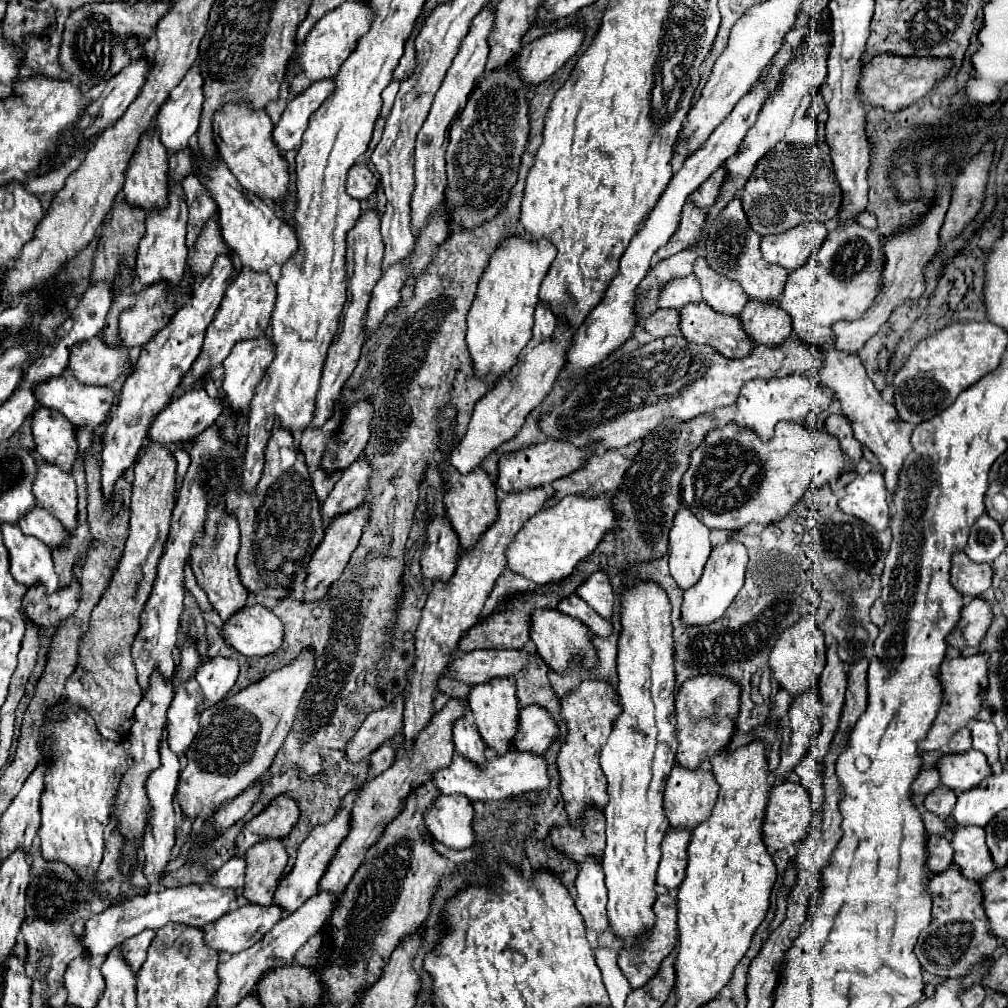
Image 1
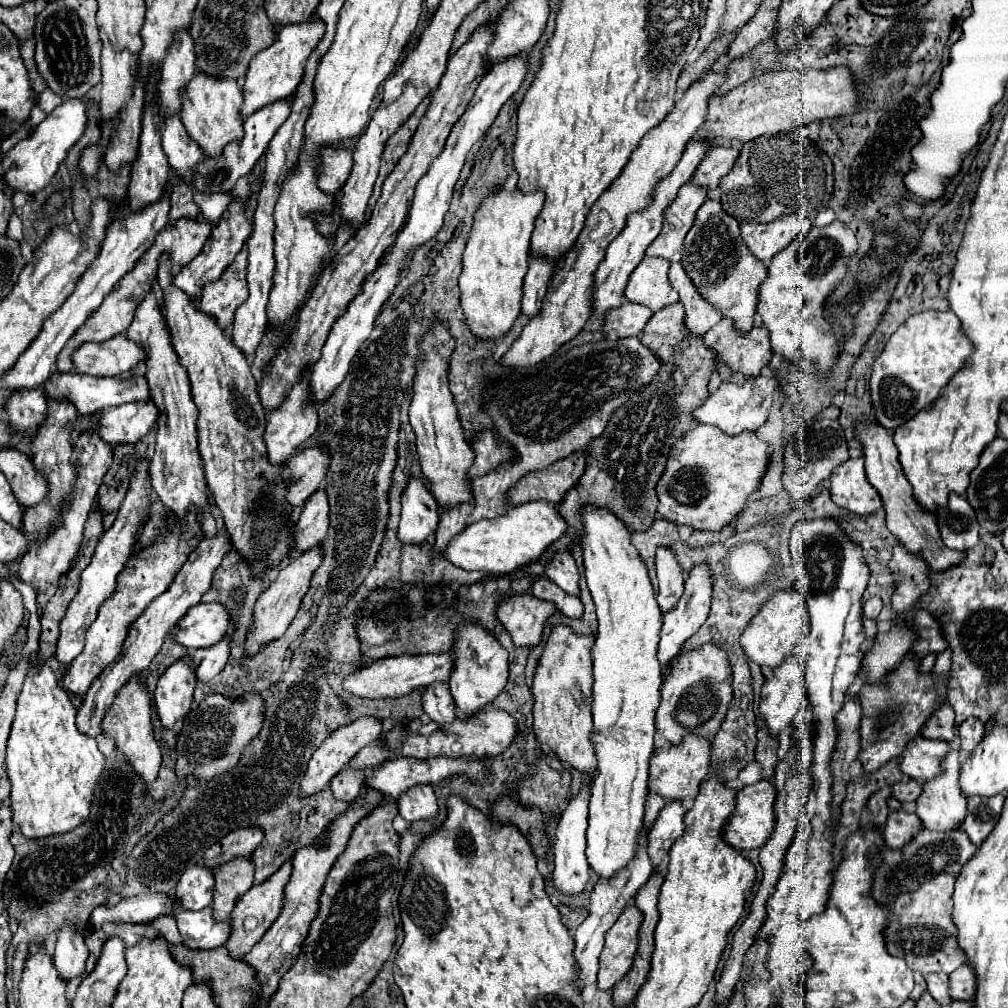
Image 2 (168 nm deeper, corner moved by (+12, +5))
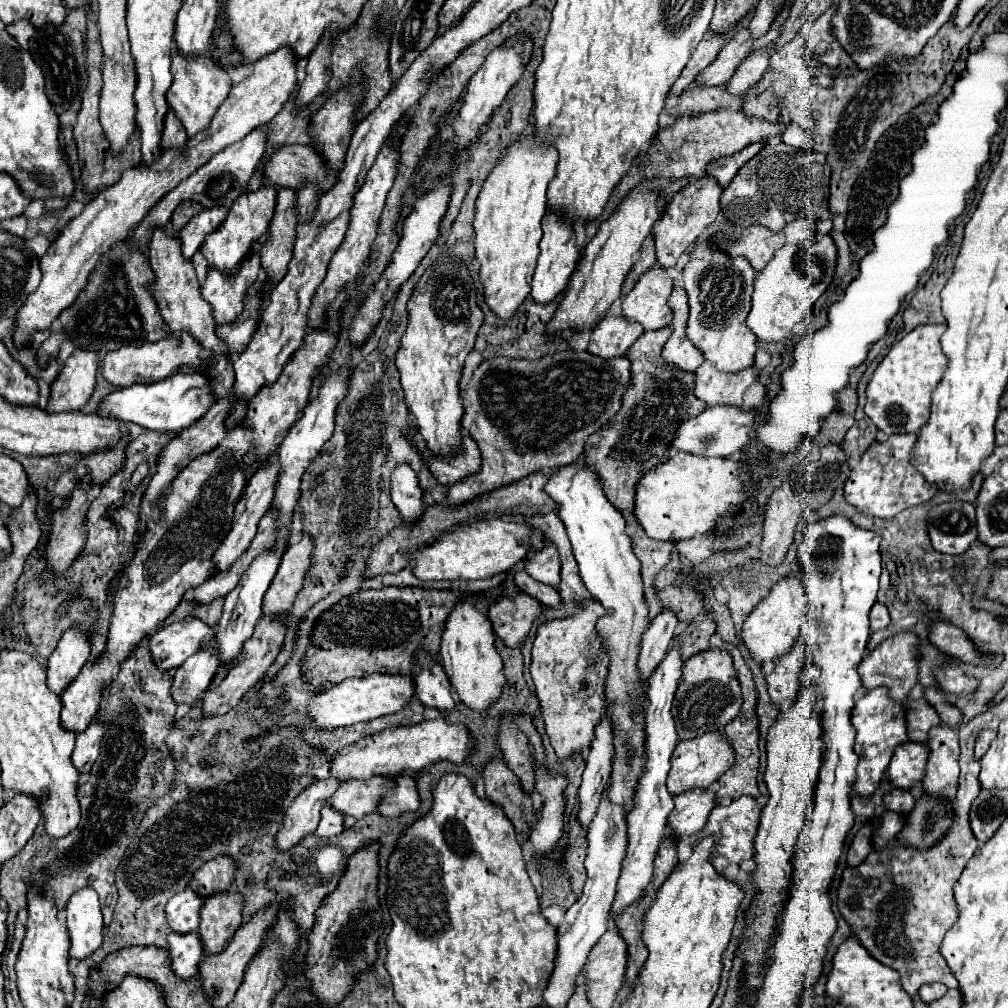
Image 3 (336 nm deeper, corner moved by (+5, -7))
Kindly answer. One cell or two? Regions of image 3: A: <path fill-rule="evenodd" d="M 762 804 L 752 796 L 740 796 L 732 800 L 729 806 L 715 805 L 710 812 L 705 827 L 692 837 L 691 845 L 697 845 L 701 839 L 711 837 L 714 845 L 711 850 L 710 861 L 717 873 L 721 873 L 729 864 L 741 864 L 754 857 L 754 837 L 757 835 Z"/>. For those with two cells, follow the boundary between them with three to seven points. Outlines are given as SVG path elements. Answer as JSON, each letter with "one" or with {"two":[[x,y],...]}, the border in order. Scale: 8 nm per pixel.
{"A":"one"}

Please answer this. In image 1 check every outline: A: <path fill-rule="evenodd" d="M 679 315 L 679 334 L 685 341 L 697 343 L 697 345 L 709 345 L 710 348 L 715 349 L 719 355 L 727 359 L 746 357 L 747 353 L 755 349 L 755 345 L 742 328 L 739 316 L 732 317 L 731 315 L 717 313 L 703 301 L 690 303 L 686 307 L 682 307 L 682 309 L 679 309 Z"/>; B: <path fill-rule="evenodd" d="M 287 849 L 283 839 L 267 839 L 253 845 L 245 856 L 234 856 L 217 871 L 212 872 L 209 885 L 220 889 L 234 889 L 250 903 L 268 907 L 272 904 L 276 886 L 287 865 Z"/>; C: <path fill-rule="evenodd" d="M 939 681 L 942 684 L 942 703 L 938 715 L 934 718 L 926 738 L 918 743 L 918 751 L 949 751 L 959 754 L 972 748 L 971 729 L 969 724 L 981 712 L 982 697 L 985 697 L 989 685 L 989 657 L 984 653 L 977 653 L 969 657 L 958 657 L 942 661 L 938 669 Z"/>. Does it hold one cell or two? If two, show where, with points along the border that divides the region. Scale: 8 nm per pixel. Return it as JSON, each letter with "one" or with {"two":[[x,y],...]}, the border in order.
{"A":"one","B":{"two":[[245,856],[244,881],[241,891]]},"C":{"two":[[968,726],[961,727],[952,734],[946,745],[947,750]]}}

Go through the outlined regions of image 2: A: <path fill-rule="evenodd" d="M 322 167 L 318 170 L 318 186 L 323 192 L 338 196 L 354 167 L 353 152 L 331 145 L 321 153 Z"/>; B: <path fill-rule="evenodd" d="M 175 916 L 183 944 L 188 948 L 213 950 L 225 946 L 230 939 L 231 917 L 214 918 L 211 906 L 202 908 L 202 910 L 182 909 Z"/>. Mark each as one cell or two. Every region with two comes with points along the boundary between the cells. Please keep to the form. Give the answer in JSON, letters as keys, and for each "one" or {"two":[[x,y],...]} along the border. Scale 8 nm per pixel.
{"A":"one","B":"one"}

